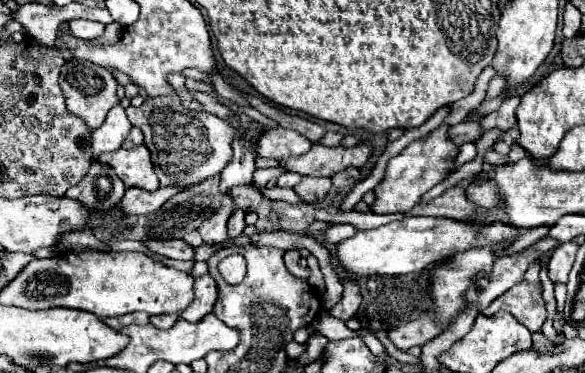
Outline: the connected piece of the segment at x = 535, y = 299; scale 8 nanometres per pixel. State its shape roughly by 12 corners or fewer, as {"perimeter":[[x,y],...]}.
{"perimeter":[[539,264],[483,312],[513,314],[531,332],[547,318]]}

